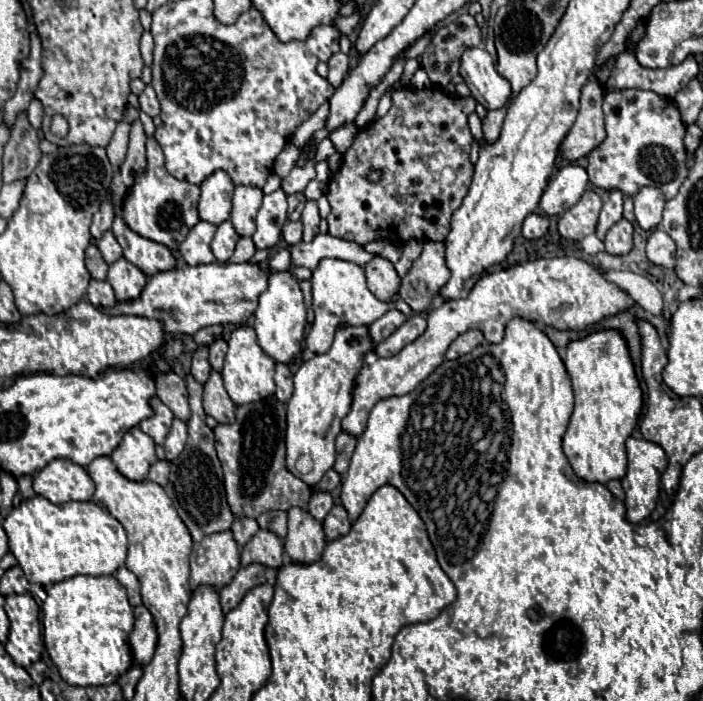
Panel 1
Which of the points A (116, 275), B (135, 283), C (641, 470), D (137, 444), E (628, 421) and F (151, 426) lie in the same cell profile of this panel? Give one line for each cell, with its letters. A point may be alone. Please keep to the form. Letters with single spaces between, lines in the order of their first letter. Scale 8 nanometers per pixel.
A B
C
D
E
F

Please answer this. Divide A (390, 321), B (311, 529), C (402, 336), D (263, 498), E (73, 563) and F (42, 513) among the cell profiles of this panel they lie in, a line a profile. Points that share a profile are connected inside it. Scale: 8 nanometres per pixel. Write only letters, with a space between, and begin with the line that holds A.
A
B
C
D
E F

